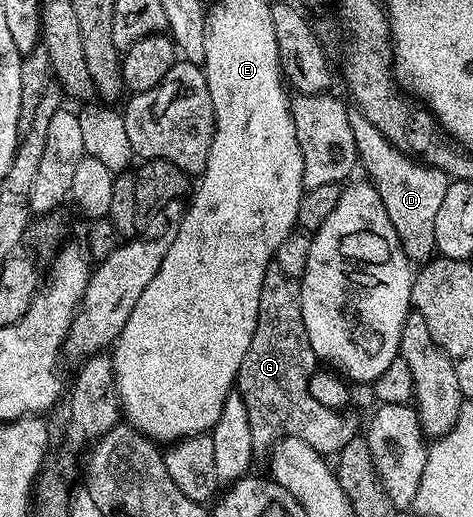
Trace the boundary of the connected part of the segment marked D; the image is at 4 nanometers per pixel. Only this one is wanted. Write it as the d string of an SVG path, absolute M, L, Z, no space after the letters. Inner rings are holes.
M350 111L349 121L357 143L357 159L363 165L374 190L379 194L389 215L392 235L401 243L405 256L420 266L434 259L437 252L435 242L435 214L451 183L449 175L443 170L422 164L408 152L401 152L362 112Z

